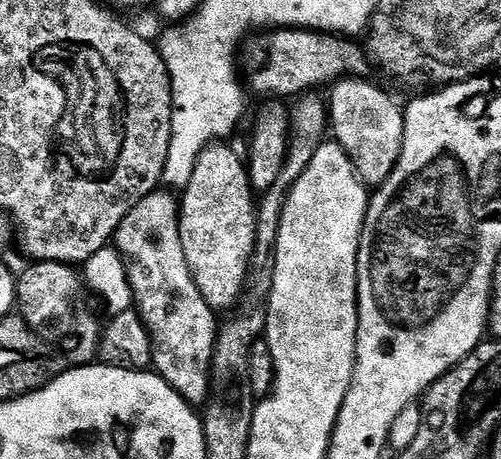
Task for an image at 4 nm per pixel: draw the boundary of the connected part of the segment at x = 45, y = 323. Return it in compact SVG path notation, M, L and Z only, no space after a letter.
M31 261L30 267L16 278L16 310L21 314L23 320L50 346L54 346L62 357L66 359L71 367L91 365L98 358L98 345L102 339L103 323L98 322L96 315L90 311L86 303L87 287L84 285L84 278L78 274L73 265L64 262L36 262Z

